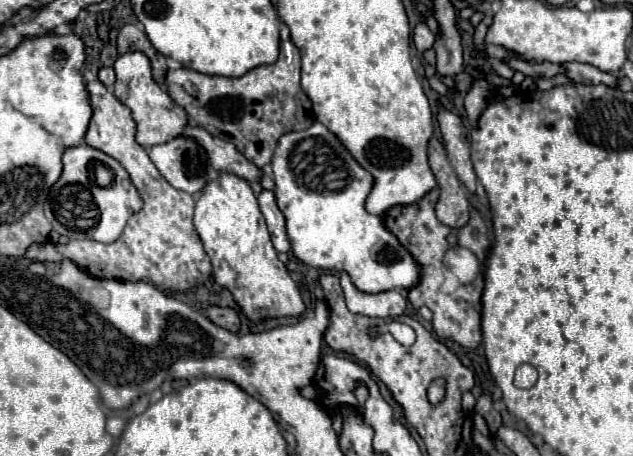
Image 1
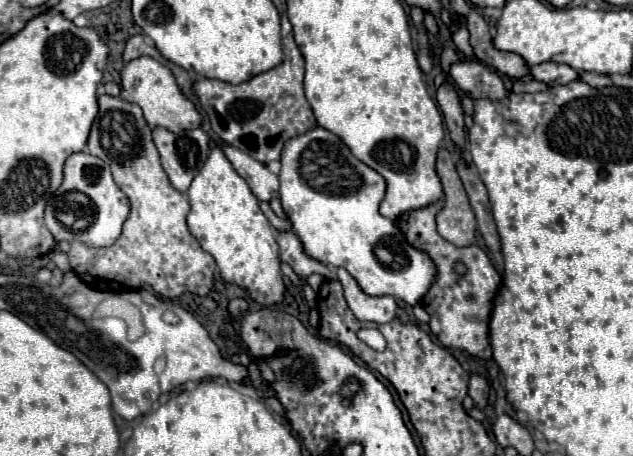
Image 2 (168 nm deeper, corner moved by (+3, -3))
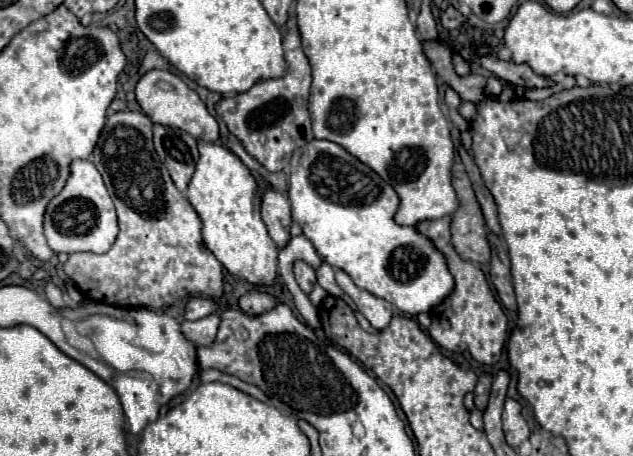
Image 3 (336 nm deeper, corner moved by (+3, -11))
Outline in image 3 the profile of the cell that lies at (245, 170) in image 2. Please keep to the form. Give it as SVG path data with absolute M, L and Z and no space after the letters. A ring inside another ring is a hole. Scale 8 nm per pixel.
M266 186L262 192L262 220L268 228L270 238L276 242L278 248L286 246L286 242L290 240L290 202L286 196L282 196L274 186Z

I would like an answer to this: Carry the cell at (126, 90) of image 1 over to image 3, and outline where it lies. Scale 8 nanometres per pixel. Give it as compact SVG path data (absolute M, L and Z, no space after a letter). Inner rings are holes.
M150 70L136 82L134 92L136 92L136 102L140 104L144 114L154 124L164 124L168 128L184 130L184 132L192 134L196 140L200 140L200 142L214 142L220 136L218 122L214 120L212 114L210 114L210 120L208 120L208 110L206 110L204 102L200 100L200 96L194 90L190 90L182 82L180 76L176 76L176 74L168 72L168 70ZM208 122L210 122L210 132L208 132Z

